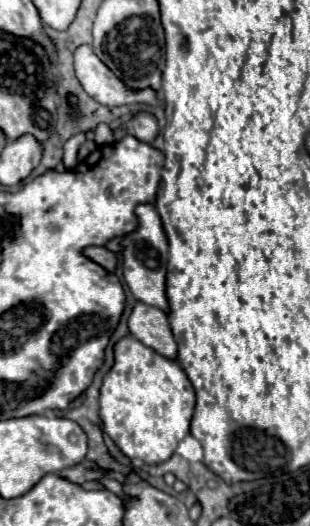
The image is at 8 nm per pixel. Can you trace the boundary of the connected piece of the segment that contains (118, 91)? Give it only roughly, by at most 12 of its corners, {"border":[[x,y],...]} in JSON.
{"border":[[90,46],[74,52],[82,88],[104,106],[156,106],[156,90],[132,92]]}

